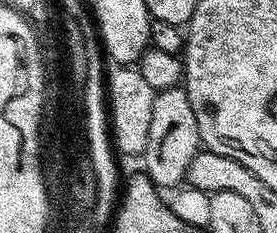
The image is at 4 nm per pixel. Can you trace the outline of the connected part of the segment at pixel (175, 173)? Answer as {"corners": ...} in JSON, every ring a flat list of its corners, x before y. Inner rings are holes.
{"corners":[[176,87,158,90,153,99,153,119,149,123,149,143,141,154,141,160,147,164,145,166,147,176,150,177,154,185,159,186,160,190,174,190,184,184,189,163,193,163,193,159,199,152,201,152,201,142,197,131,197,115,193,115,193,103,189,103,186,88]]}

